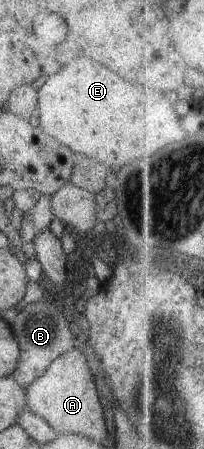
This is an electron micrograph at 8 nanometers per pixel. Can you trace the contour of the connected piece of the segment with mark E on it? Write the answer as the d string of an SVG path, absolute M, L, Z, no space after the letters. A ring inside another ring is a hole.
M79 57L64 64L55 74L49 75L43 84L37 84L37 115L39 126L51 138L70 148L72 152L81 152L83 156L94 161L117 168L142 156L149 156L171 142L179 142L185 138L185 130L181 126L180 115L173 108L173 96L166 95L154 88L143 85L135 86L105 66L93 60Z

